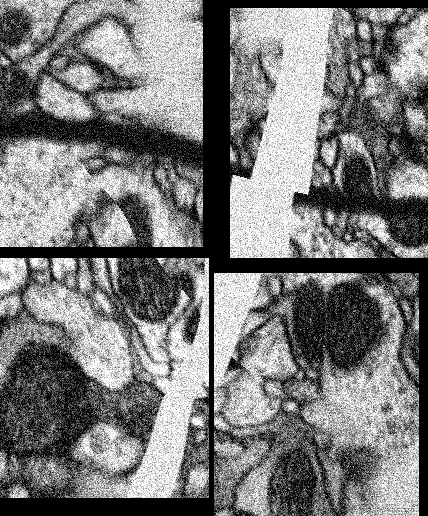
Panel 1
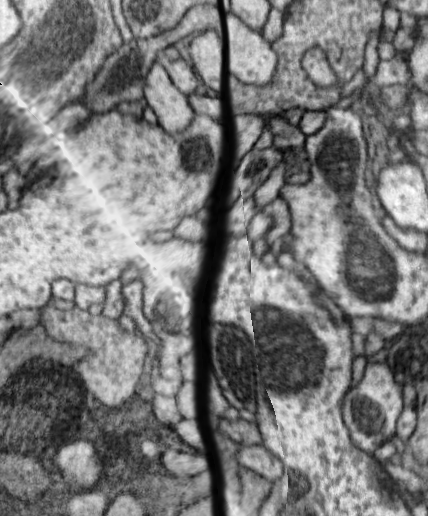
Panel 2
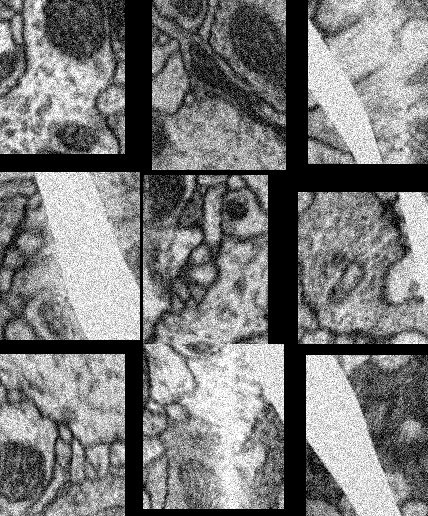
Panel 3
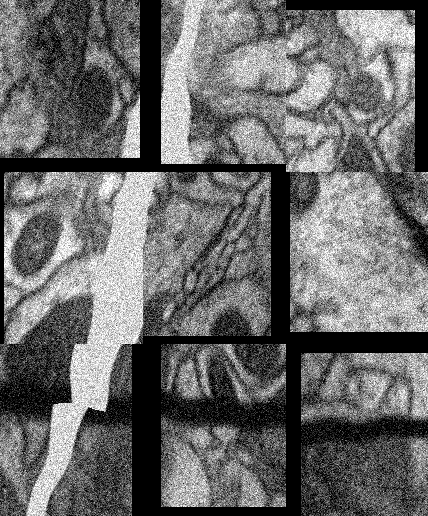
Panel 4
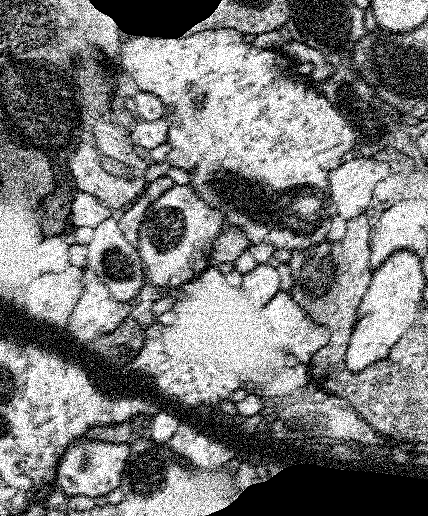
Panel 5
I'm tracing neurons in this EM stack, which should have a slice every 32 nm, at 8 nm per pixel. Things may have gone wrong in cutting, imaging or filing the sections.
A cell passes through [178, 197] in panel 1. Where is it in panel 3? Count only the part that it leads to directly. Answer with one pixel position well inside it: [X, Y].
[28, 241]

